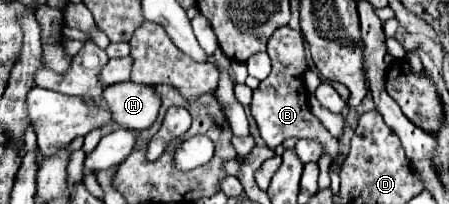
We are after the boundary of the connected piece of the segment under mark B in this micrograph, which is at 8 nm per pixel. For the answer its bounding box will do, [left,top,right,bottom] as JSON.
[251,27,339,163]

